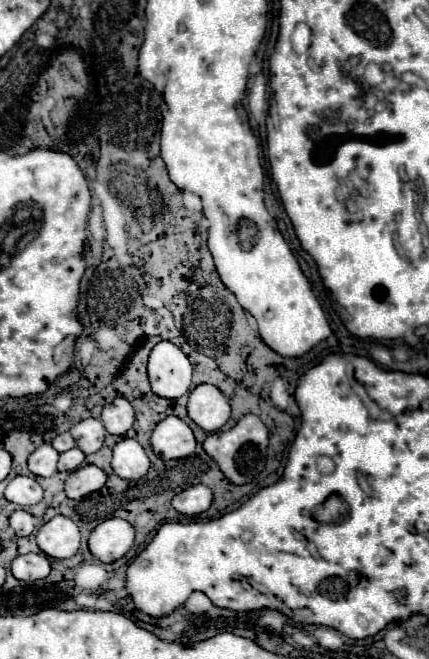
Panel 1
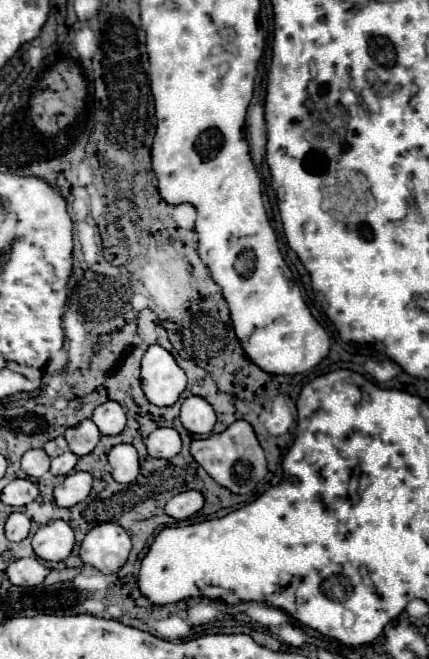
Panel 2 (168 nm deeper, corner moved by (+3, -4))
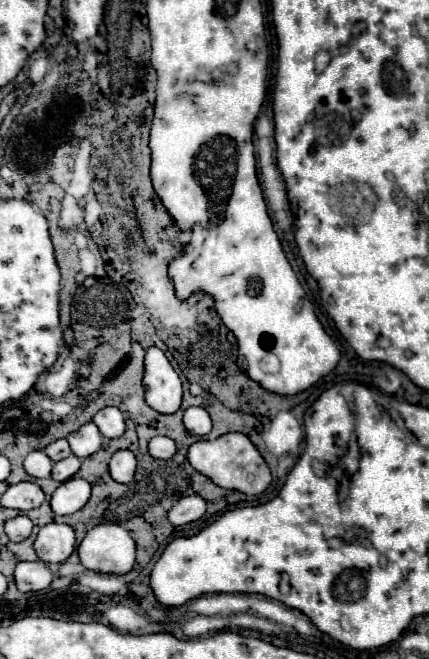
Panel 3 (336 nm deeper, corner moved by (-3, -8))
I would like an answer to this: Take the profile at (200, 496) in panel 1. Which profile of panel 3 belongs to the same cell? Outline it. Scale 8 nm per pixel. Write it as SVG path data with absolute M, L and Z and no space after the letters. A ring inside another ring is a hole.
M185 496L169 510L169 522L173 526L183 526L199 520L205 514L205 510L207 504L205 500L201 500L201 496Z

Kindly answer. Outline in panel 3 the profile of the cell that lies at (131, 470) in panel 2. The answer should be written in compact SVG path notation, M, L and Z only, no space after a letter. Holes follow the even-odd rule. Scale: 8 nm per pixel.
M117 450L109 462L109 474L115 482L127 484L135 474L135 456L129 450Z

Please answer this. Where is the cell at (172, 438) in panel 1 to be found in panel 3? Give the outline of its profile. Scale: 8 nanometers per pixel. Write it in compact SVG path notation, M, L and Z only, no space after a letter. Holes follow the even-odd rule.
M155 436L151 442L149 442L149 454L153 458L161 458L161 460L167 460L175 454L175 444L173 440L169 440L167 436Z

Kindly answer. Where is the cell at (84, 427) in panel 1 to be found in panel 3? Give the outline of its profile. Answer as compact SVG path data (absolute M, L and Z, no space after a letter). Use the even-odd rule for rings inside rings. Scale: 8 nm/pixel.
M93 422L83 424L77 432L69 434L67 440L69 440L71 452L73 452L77 458L87 458L87 456L91 456L91 454L97 452L97 450L101 448L101 444L103 444L103 436L101 436L99 428L97 428Z

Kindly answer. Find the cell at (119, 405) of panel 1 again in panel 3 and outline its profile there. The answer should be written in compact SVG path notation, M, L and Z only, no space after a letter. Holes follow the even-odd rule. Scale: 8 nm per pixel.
M103 408L95 414L93 422L105 438L119 438L125 432L125 416L119 408Z

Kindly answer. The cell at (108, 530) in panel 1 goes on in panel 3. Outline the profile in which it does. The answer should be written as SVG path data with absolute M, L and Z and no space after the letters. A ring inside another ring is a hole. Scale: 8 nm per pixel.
M99 524L85 534L77 554L87 570L127 574L135 564L135 542L119 524Z

